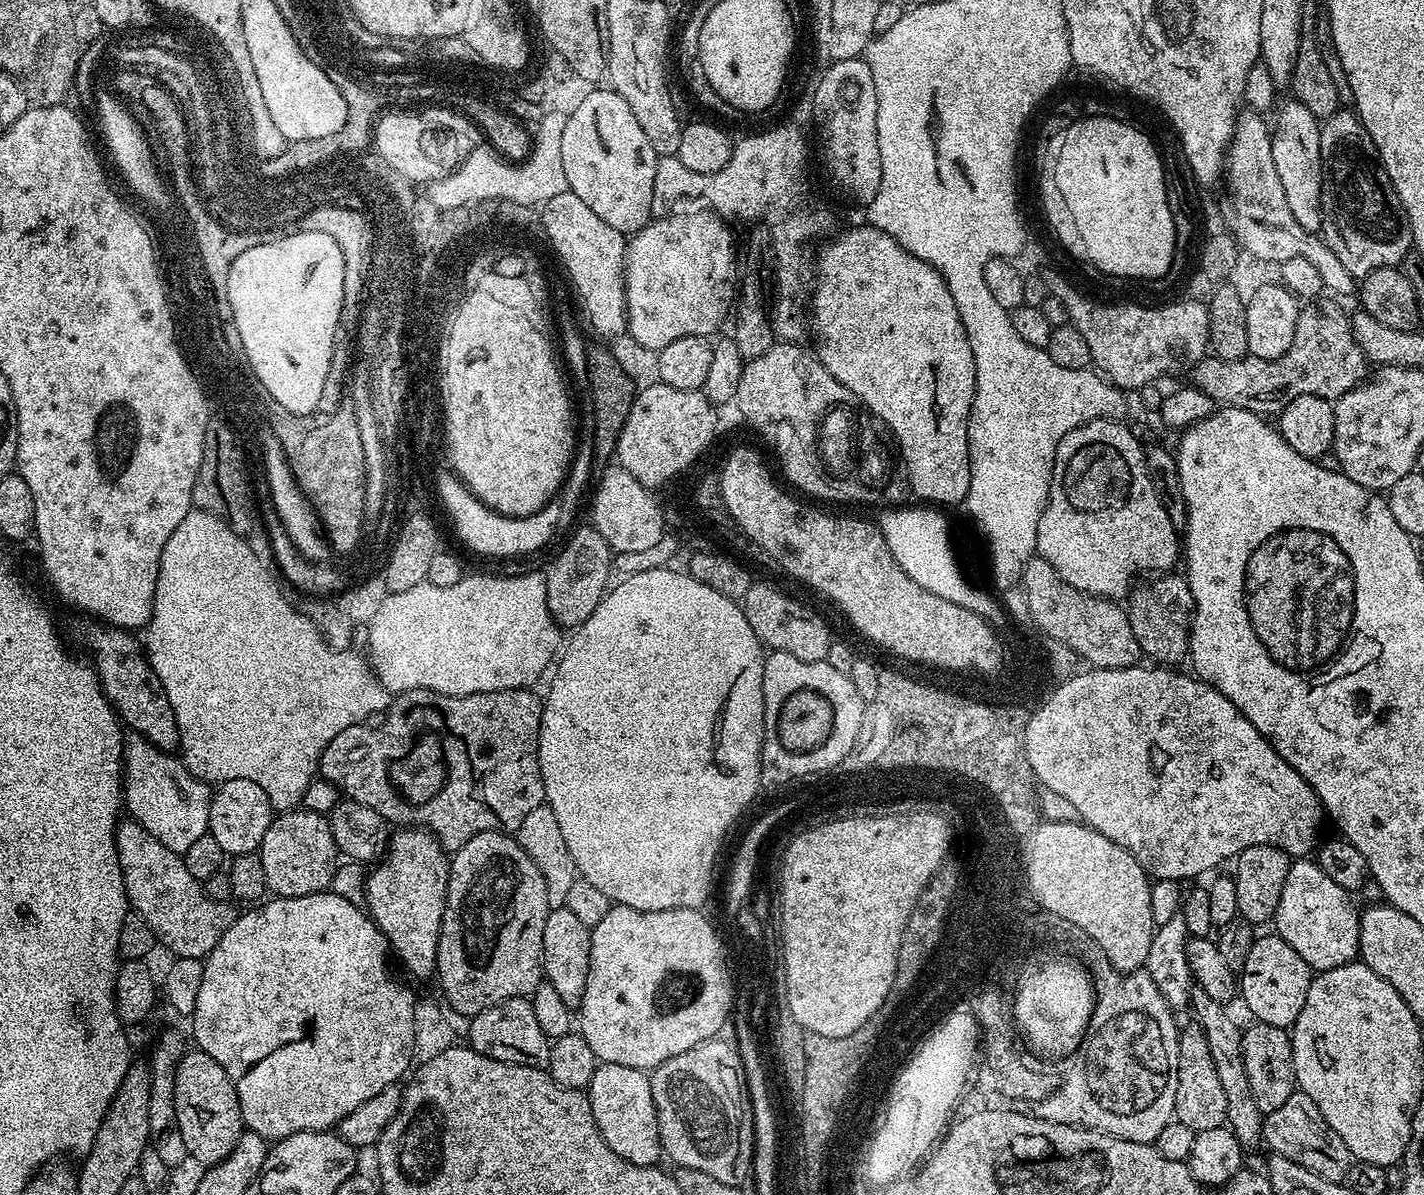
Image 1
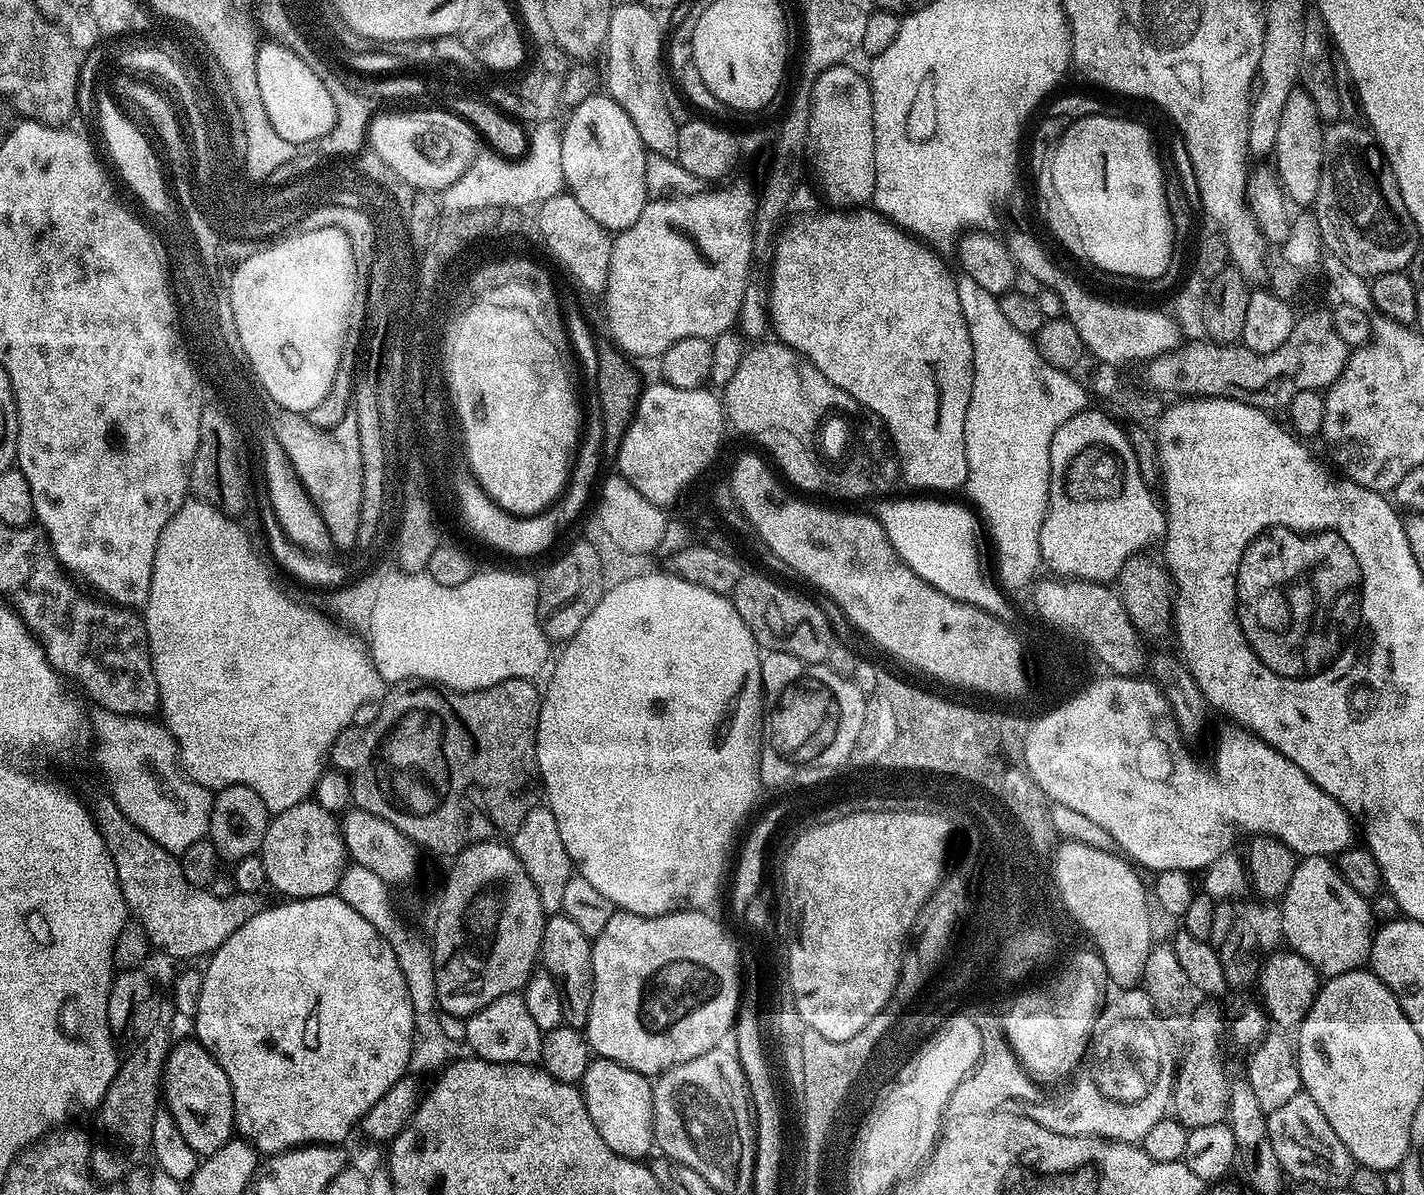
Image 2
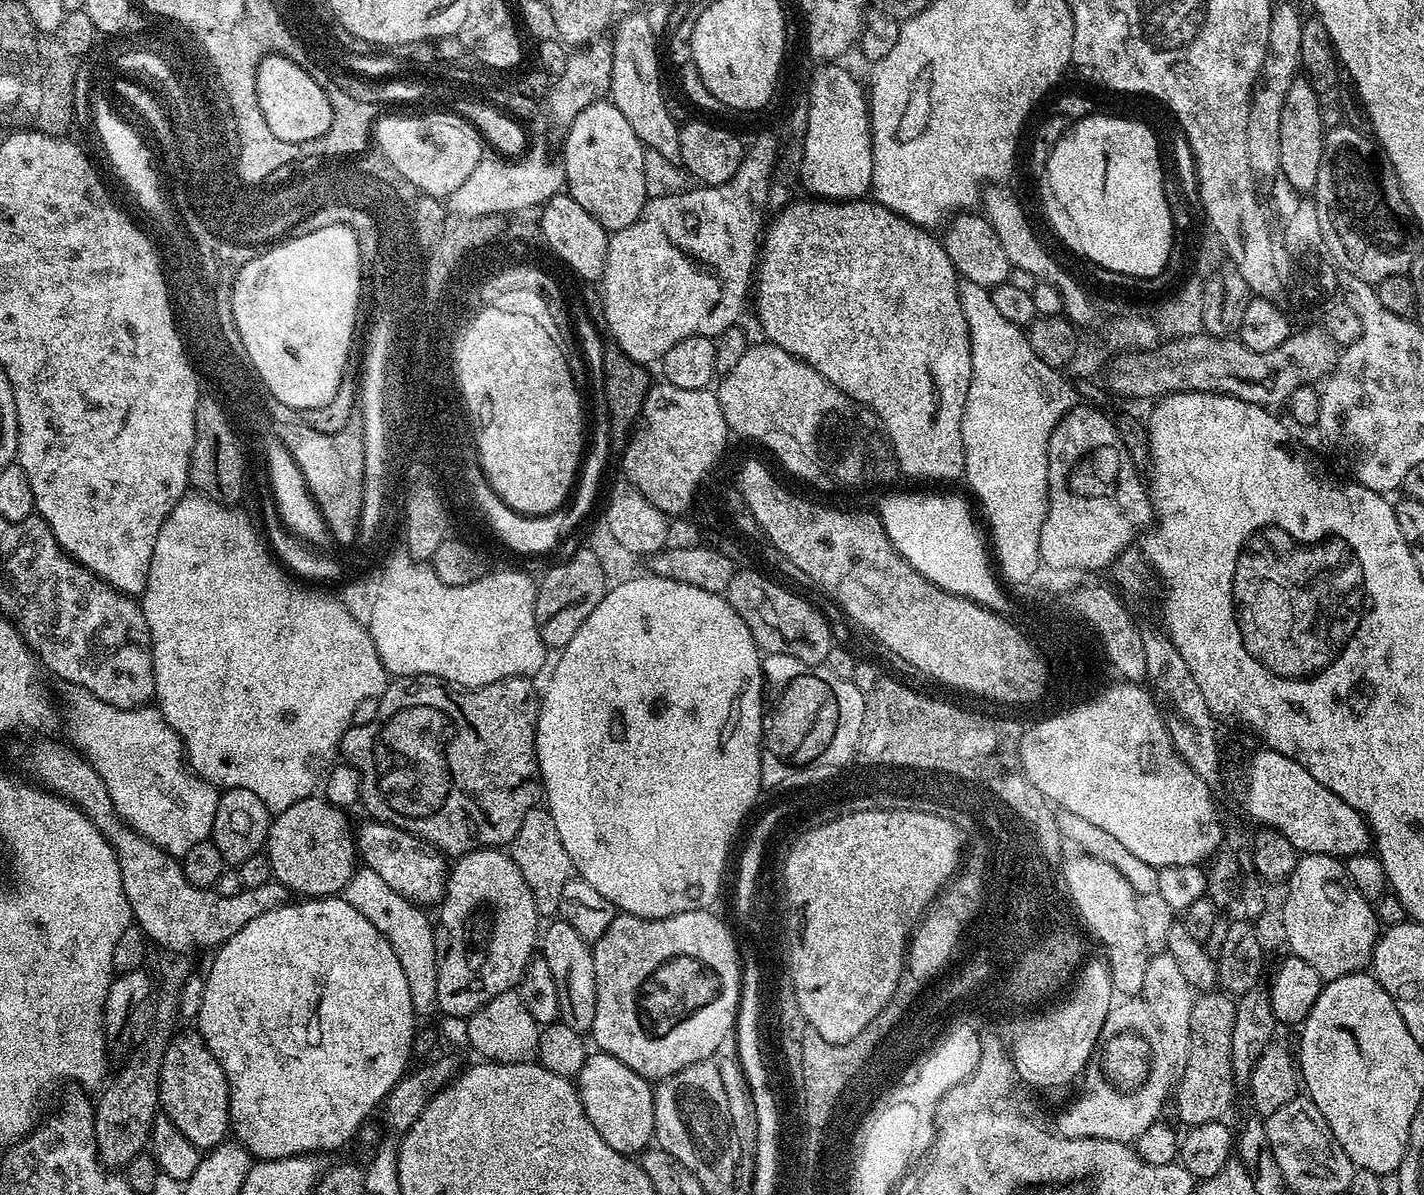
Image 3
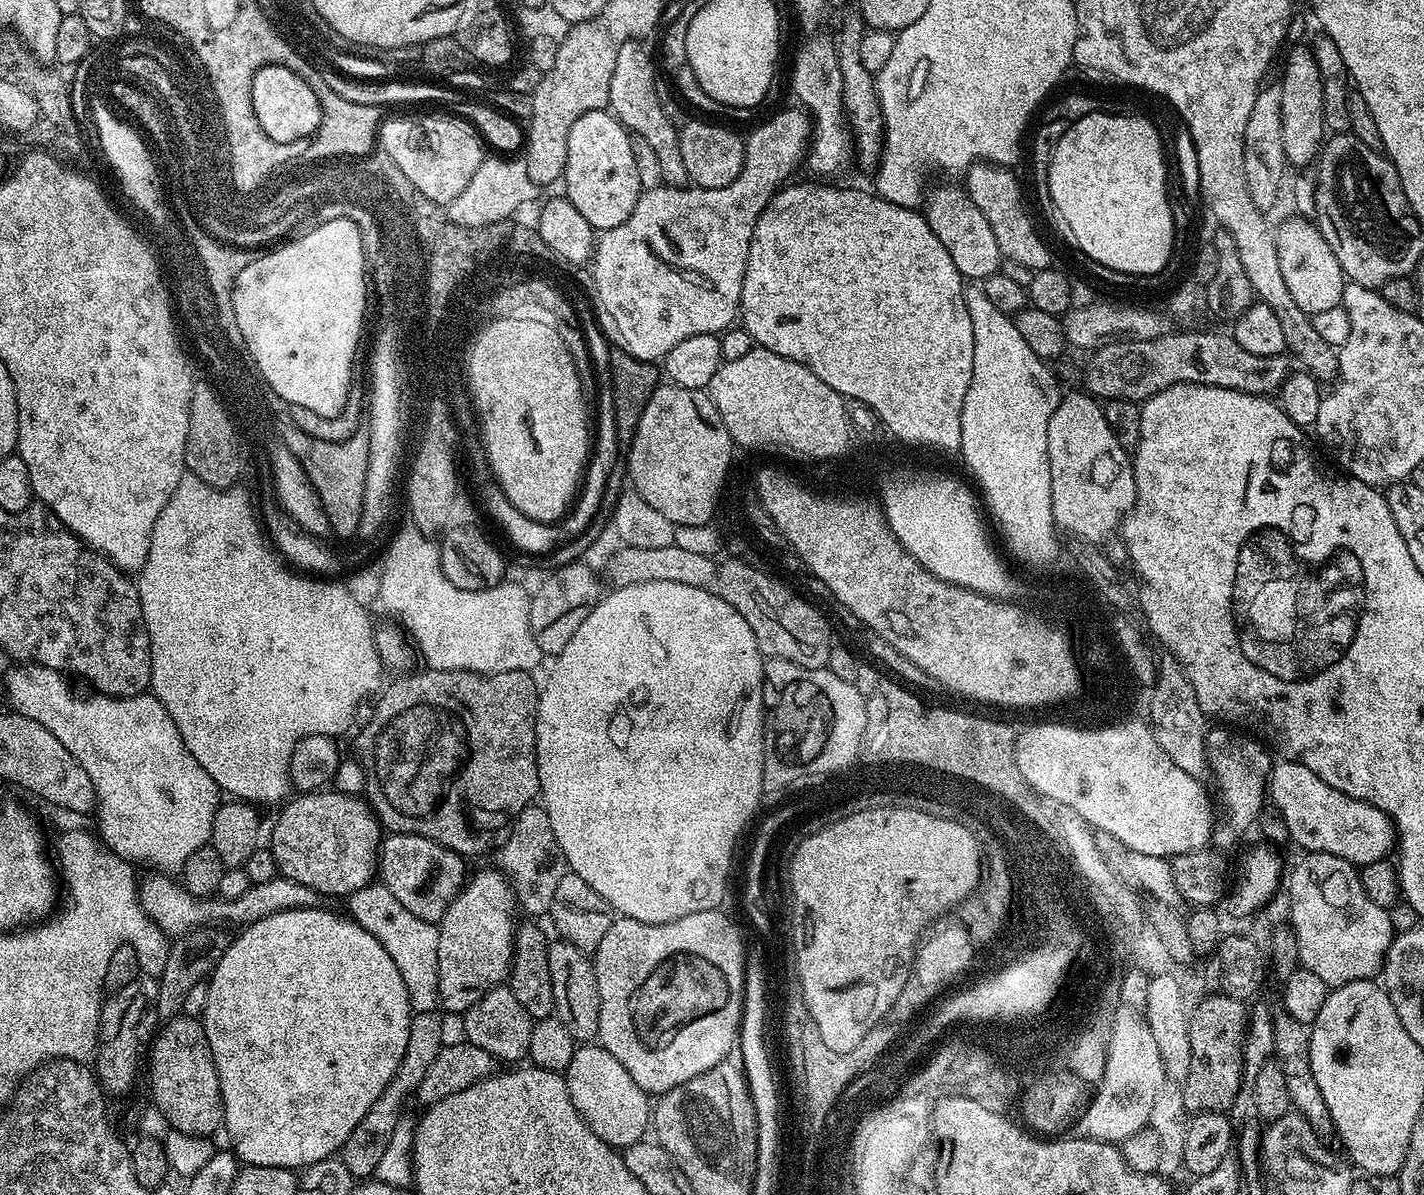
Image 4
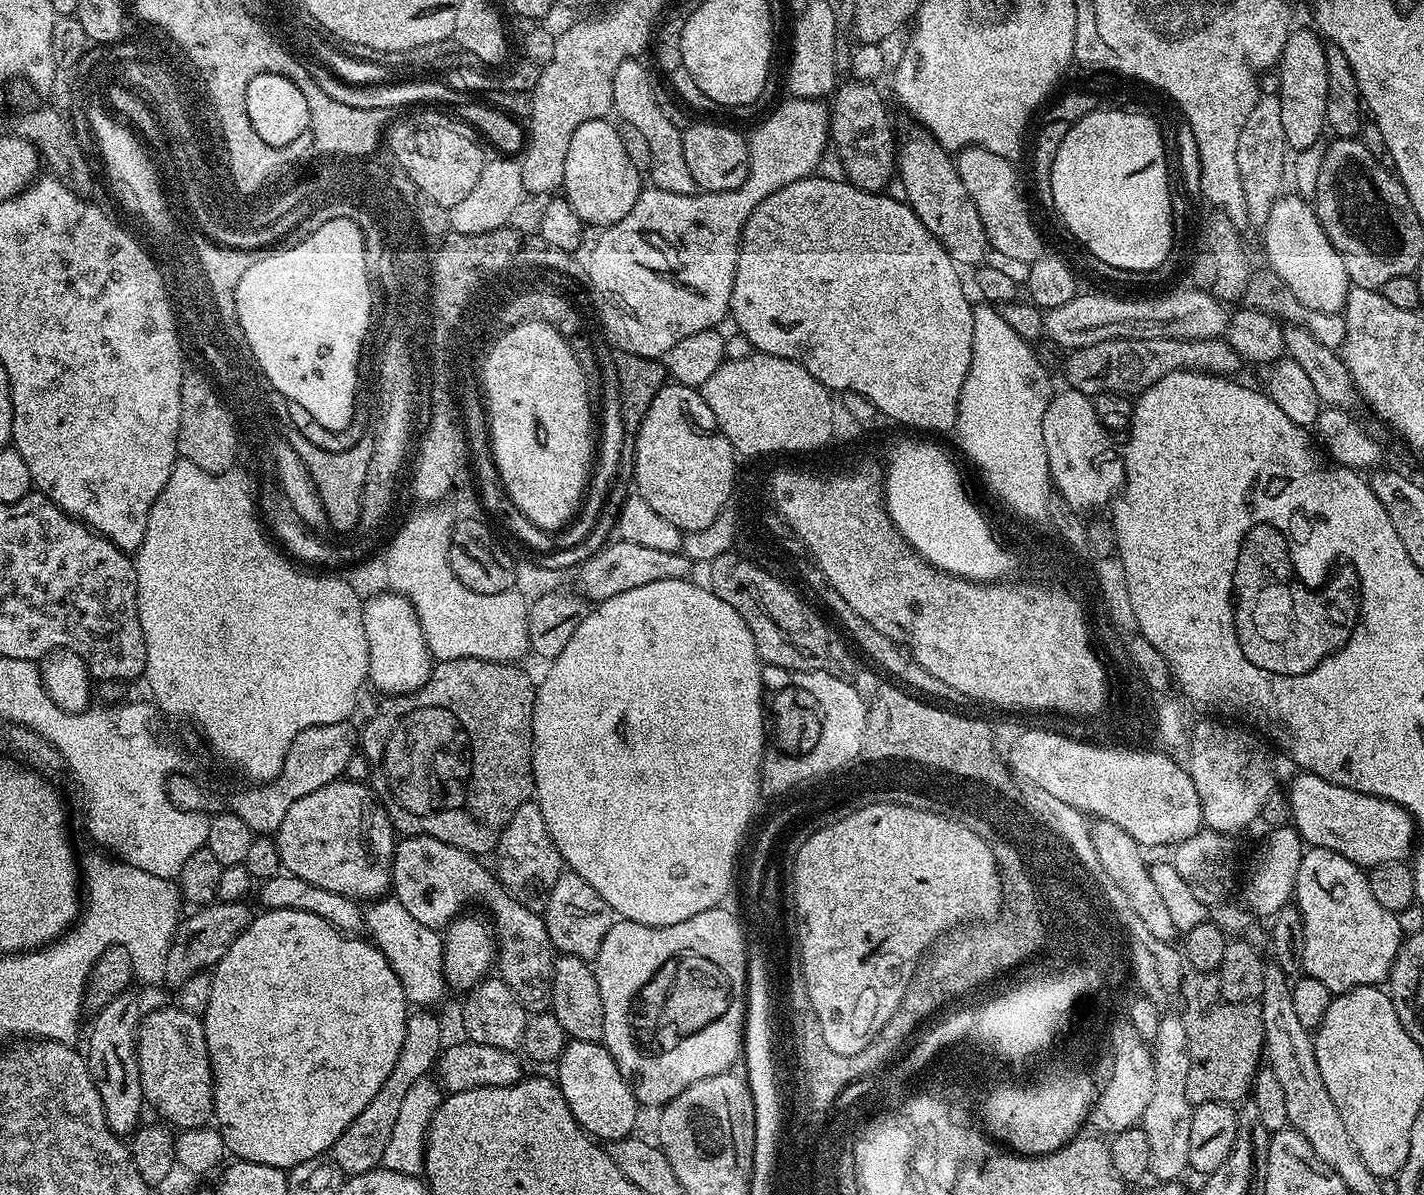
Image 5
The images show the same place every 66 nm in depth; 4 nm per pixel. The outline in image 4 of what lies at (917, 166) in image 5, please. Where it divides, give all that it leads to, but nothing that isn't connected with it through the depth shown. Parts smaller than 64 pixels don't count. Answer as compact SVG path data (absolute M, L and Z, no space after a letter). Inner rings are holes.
M948 182L945 188L936 188L927 193L922 215L927 220L930 230L946 246L946 254L954 258L954 266L958 266L960 275L968 282L983 282L988 276L1001 271L1002 257L1000 247L989 232L988 224L980 216L974 202L964 199L956 182Z

